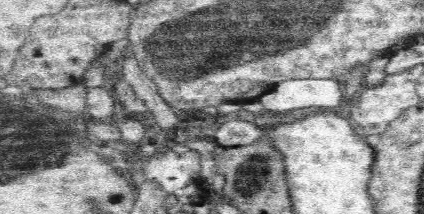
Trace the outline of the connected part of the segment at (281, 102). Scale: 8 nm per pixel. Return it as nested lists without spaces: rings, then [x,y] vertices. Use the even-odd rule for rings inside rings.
[[[299,78],[283,80],[270,88],[260,98],[265,110],[271,112],[290,112],[296,108],[334,108],[344,104],[342,88],[338,79]]]

